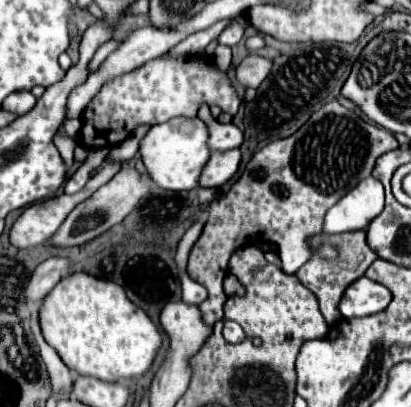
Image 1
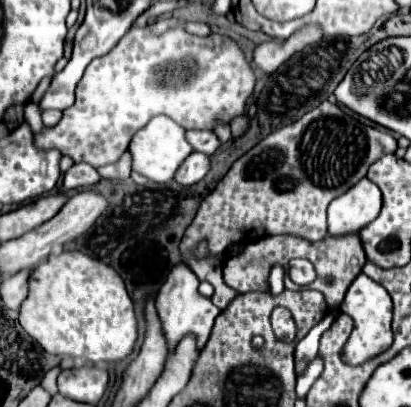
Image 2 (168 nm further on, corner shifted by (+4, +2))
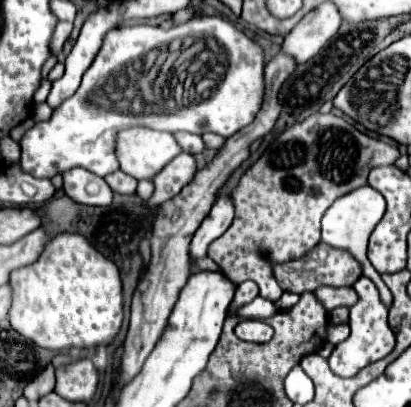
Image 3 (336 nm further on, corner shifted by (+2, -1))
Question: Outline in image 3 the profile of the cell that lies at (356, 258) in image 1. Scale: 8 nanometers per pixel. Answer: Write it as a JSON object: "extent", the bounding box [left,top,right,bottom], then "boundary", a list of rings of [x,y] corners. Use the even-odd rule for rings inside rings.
{"extent":[274,243,362,293],"boundary":[[[318,243],[308,255],[296,261],[288,261],[282,265],[274,267],[274,275],[284,291],[290,293],[306,293],[306,291],[316,291],[322,285],[332,285],[332,287],[344,287],[344,285],[354,285],[356,279],[362,275],[362,269],[358,261],[342,249],[332,249],[326,243]]]}

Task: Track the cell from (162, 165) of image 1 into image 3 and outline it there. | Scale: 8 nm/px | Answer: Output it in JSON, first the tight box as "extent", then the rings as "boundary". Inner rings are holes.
{"extent":[116,127,180,179],"boundary":[[[134,127],[116,135],[116,157],[120,169],[134,179],[152,179],[168,161],[180,153],[172,133]]]}

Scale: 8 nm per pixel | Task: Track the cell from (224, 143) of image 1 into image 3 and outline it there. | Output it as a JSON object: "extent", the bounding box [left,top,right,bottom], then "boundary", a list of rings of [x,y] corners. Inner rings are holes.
{"extent":[174,131,206,153],"boundary":[[[178,131],[178,133],[174,133],[174,137],[176,137],[178,145],[180,145],[186,153],[202,153],[202,151],[206,149],[206,145],[204,145],[204,141],[202,141],[200,135]]]}

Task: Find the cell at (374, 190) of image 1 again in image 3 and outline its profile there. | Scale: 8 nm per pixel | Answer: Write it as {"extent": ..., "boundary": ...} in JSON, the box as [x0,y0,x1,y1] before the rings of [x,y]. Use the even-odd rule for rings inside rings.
{"extent":[322,185,386,285],"boundary":[[[364,185],[364,187],[360,187],[360,189],[352,191],[352,193],[348,193],[348,195],[336,199],[336,201],[332,203],[332,207],[330,207],[330,209],[324,213],[324,217],[322,217],[322,241],[328,243],[330,247],[348,251],[348,253],[360,263],[362,273],[364,273],[366,277],[370,277],[376,285],[380,285],[380,283],[384,283],[384,281],[380,279],[380,273],[378,273],[378,271],[372,267],[372,263],[368,261],[368,257],[366,257],[366,247],[368,247],[368,237],[370,237],[370,233],[374,231],[374,227],[378,225],[378,221],[380,221],[382,215],[384,215],[384,209],[386,209],[384,197],[382,197],[376,189],[372,189],[370,185]]]}

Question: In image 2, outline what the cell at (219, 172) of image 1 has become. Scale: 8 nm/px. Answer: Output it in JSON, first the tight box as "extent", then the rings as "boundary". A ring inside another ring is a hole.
{"extent":[176,152,212,186],"boundary":[[[192,152],[190,158],[186,158],[186,162],[182,164],[182,168],[178,168],[176,182],[182,186],[192,186],[210,172],[210,166],[212,166],[210,156],[202,152]]]}

